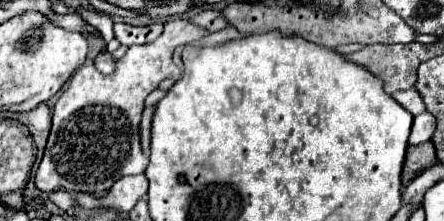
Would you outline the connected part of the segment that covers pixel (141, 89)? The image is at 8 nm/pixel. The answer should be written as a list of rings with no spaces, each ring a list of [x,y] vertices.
[[[168,19],[164,23],[164,33],[146,45],[134,45],[128,49],[128,53],[116,63],[116,71],[112,75],[102,75],[96,71],[94,65],[80,67],[68,89],[60,95],[60,99],[54,105],[54,121],[52,131],[48,137],[48,145],[44,151],[44,159],[36,171],[36,187],[40,191],[58,191],[56,187],[62,187],[64,191],[108,191],[118,179],[124,175],[136,175],[142,173],[148,165],[148,157],[140,149],[140,119],[144,109],[144,99],[158,89],[160,81],[164,79],[180,79],[180,69],[172,63],[172,51],[182,43],[192,43],[200,37],[208,35],[208,29],[198,27],[190,23],[188,19]]]

